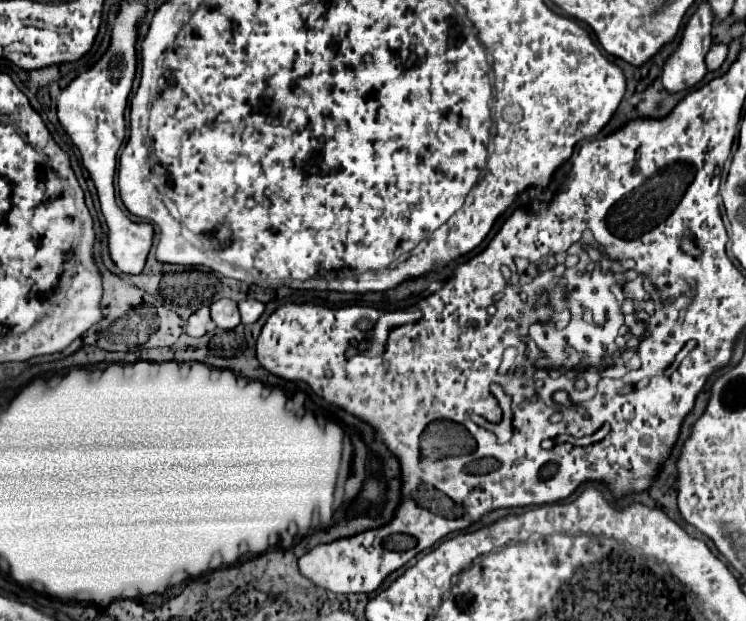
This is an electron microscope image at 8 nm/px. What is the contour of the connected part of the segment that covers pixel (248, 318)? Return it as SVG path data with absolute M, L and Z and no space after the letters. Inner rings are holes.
M244 299L244 301L238 303L238 309L240 309L242 323L254 323L262 315L264 303L256 301L256 299Z

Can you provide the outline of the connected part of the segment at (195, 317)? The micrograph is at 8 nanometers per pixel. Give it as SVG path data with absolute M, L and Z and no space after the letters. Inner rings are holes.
M202 307L188 317L188 321L184 325L184 331L190 337L202 337L208 329L208 323L210 323L210 311L208 311L208 307Z

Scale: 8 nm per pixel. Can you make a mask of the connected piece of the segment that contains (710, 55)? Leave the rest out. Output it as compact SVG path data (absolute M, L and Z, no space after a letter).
M714 43L710 47L710 51L706 53L706 65L708 65L708 69L710 71L716 71L724 63L726 53L728 53L728 47L724 43Z

